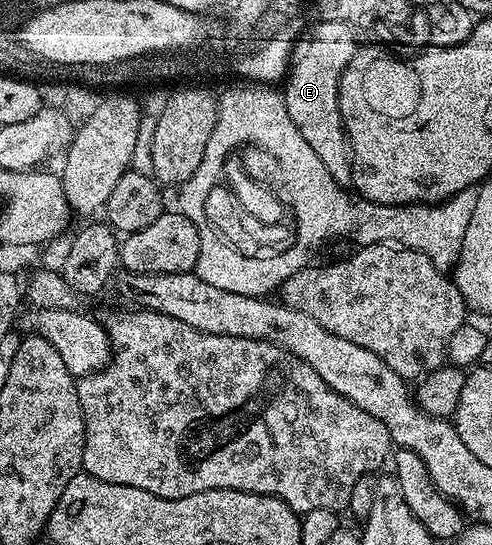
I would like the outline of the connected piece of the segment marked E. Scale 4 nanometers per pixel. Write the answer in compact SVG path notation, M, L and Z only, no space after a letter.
M320 20L293 48L288 73L283 79L283 93L287 104L287 113L295 120L295 128L303 132L303 140L311 144L315 156L323 160L327 172L343 188L350 185L353 177L351 147L345 137L345 125L339 112L339 80L343 72L357 55L359 41L353 35L354 27L348 22Z

